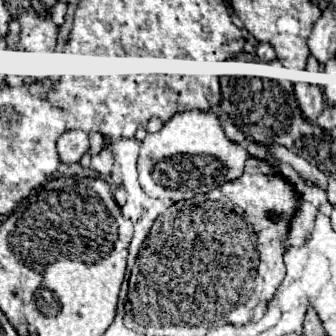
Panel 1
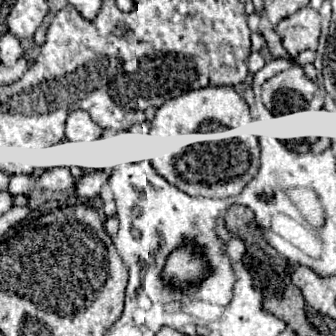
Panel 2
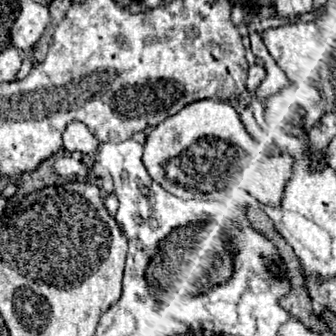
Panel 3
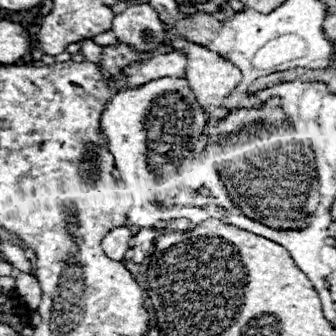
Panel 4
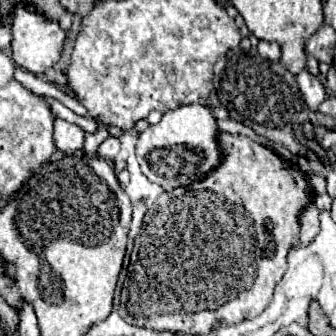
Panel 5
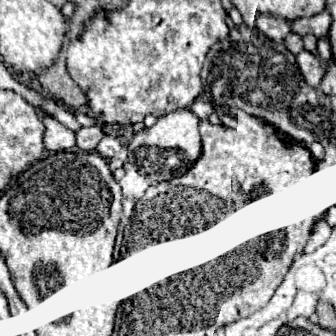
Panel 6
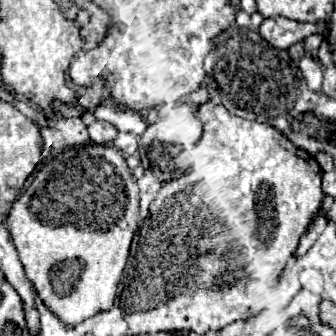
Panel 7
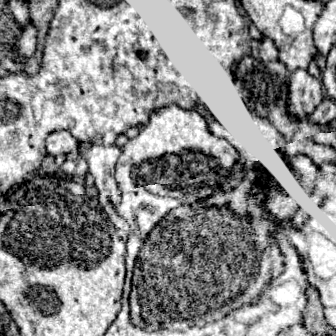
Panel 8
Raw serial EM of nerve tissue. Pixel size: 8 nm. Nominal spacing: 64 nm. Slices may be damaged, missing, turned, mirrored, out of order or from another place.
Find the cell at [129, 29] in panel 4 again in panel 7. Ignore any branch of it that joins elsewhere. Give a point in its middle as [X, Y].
[312, 70]

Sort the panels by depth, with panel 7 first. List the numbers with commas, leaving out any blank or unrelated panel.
7, 6, 5, 1, 8, 4, 3, 2

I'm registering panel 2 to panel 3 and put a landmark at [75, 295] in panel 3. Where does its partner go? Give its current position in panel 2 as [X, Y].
[77, 316]

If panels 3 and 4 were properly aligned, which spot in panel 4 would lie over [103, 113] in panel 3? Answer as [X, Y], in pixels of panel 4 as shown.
[98, 211]

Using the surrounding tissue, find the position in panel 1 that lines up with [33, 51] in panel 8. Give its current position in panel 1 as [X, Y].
[55, 29]

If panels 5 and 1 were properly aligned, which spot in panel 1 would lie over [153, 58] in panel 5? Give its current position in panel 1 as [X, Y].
[153, 51]

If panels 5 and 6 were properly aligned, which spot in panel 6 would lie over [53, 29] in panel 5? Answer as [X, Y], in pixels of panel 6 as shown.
[43, 21]

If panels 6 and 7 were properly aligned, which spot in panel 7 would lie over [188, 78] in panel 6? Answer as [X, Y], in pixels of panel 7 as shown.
[195, 66]

